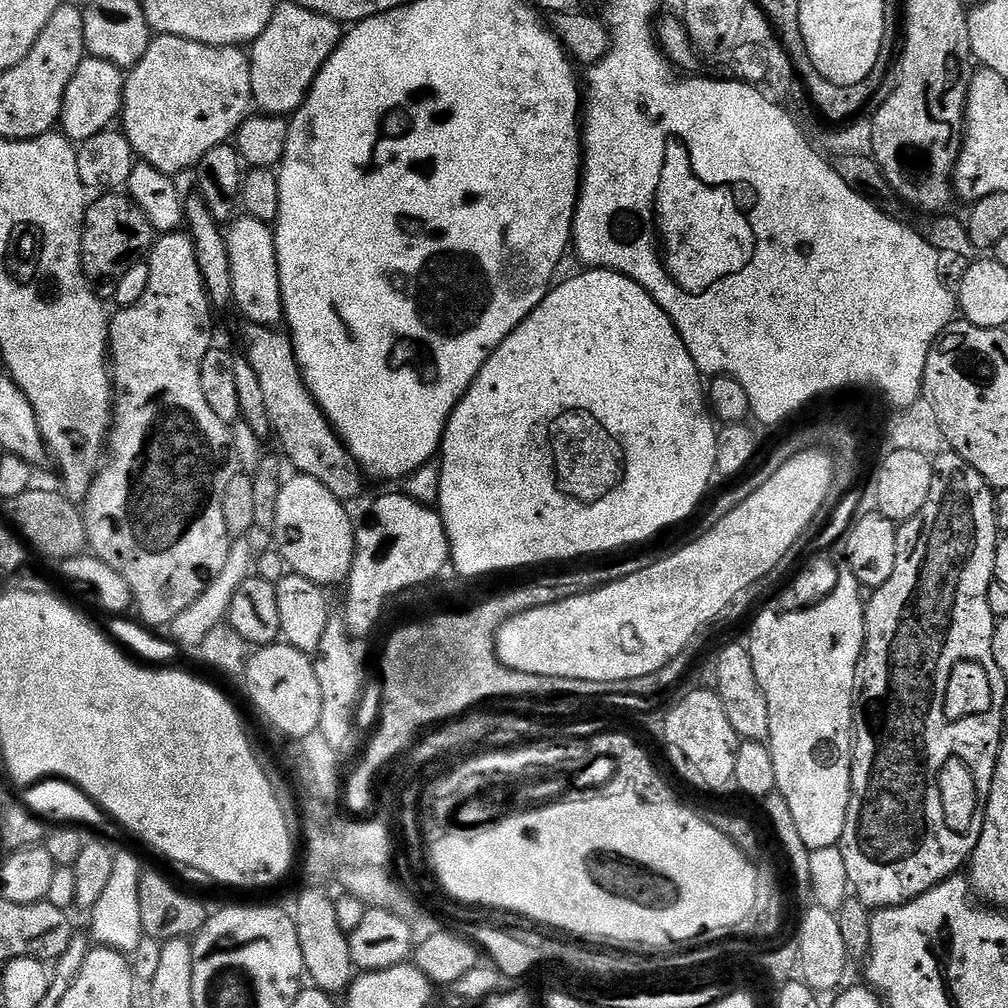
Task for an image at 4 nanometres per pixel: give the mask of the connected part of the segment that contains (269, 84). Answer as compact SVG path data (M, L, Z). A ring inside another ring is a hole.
M295 2L277 3L270 26L250 45L250 82L255 107L266 116L291 117L304 104L322 66L342 39L342 25Z

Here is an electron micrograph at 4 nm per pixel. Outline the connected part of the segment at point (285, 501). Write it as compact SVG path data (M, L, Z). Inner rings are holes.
M292 474L280 485L275 511L275 551L282 554L285 565L295 575L310 578L321 586L343 585L347 581L356 549L357 525L347 512L345 501L334 498L315 478Z

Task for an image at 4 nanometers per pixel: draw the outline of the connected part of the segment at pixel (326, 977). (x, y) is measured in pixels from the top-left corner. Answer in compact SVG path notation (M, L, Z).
M322 888L303 889L303 893L299 896L296 902L296 912L293 913L293 920L295 922L295 930L298 931L298 942L302 949L303 964L307 977L311 983L329 994L343 993L347 991L348 986L352 983L356 969L351 959L350 946L348 942L349 935L342 930L338 924L338 917L336 915L336 908L332 896L326 894Z

